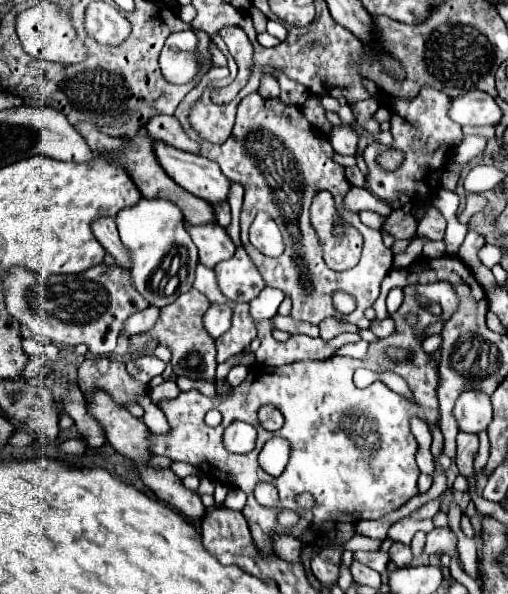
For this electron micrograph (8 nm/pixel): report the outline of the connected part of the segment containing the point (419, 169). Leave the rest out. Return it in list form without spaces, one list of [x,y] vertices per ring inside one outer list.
[[[422,88],[414,98],[408,100],[386,92],[384,98],[390,110],[390,132],[394,136],[392,146],[406,152],[406,162],[394,174],[380,170],[376,166],[376,154],[382,152],[382,144],[376,142],[370,144],[363,153],[364,161],[368,166],[366,183],[372,194],[376,194],[380,200],[388,204],[396,204],[402,194],[418,202],[422,194],[436,194],[436,190],[440,188],[440,180],[446,170],[446,160],[450,158],[452,146],[456,146],[462,140],[462,128],[460,124],[448,118],[446,112],[450,106],[450,98],[436,88]]]

